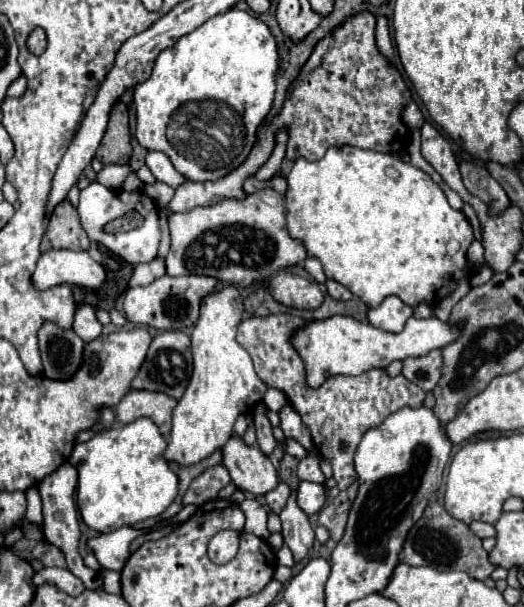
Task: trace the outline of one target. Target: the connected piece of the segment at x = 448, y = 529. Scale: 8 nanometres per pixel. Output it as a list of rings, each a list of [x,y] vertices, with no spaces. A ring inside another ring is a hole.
[[[429,505],[425,515],[411,527],[405,547],[401,551],[401,561],[413,567],[427,565],[439,571],[465,571],[471,579],[477,579],[477,581],[485,581],[495,569],[489,563],[489,557],[481,545],[481,539],[473,535],[463,521],[451,517],[441,505]]]

